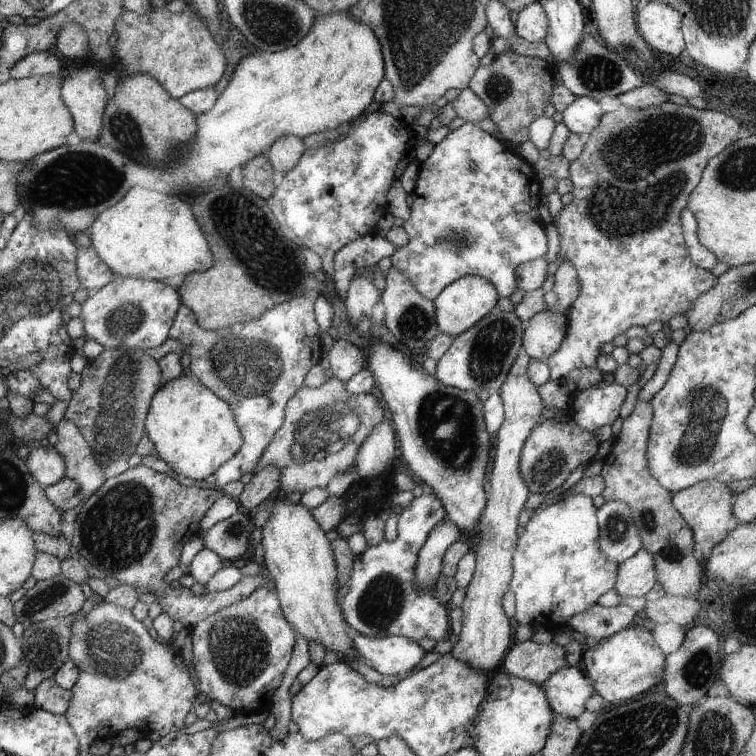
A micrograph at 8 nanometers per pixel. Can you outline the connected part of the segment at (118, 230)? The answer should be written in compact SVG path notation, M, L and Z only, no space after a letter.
M141 188L129 190L121 202L101 212L87 236L93 240L95 252L105 266L109 266L113 276L119 274L127 278L181 286L189 274L205 272L215 262L189 204L175 196Z

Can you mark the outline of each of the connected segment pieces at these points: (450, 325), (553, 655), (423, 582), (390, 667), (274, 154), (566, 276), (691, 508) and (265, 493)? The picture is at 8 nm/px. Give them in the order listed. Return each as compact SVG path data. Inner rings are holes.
M463 276L455 282L451 282L449 286L445 286L433 302L435 306L435 324L439 328L439 332L443 334L449 334L451 338L463 334L465 330L469 330L473 324L477 324L481 318L485 318L495 306L497 306L497 300L499 300L499 294L497 290L493 288L491 282L487 282L485 278L481 276Z
M533 640L521 644L515 642L515 646L505 654L501 664L509 676L517 676L539 686L543 686L553 672L565 670L569 666L565 662L563 646L557 646L553 642L535 644Z
M445 518L445 522L433 526L431 534L423 542L417 558L415 570L415 584L419 594L427 594L435 588L435 582L441 574L441 560L445 550L461 538L461 530Z
M349 628L349 636L353 638L353 646L357 650L359 660L363 660L369 668L385 676L393 676L393 674L397 674L399 678L409 676L411 670L427 654L417 642L409 638L385 636L377 640L377 638L361 636L351 628Z
M281 136L277 138L277 142L273 142L273 146L267 150L265 158L269 160L269 164L273 166L275 174L287 174L291 172L293 166L297 166L297 162L301 160L303 152L305 152L305 144L301 142L301 138L297 136Z
M561 262L559 268L555 270L555 286L553 292L559 298L559 304L551 310L557 314L565 314L569 306L577 300L579 296L579 280L577 280L577 270L571 266L571 262Z
M715 480L693 484L691 488L673 494L671 504L681 514L681 518L687 522L689 530L693 532L695 544L701 544L707 540L711 544L721 544L727 538L727 534L729 534L727 524L733 516L733 492L725 484L715 482Z
M263 468L261 472L253 474L251 482L245 484L243 492L237 496L241 510L251 512L251 508L261 506L261 502L269 502L275 494L279 494L279 470L277 468Z

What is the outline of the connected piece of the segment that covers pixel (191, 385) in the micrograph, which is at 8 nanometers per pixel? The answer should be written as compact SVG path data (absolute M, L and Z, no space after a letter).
M185 374L161 384L157 394L153 394L145 418L145 436L153 442L155 454L169 464L175 474L201 482L209 474L215 474L243 446L243 438L229 404L193 376Z

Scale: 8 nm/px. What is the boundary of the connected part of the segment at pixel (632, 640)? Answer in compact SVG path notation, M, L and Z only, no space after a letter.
M649 626L625 628L605 640L601 640L593 648L583 648L581 664L585 668L585 676L591 680L595 694L599 694L609 704L621 704L631 700L633 696L647 692L655 684L663 682L665 670L665 654L653 642Z

